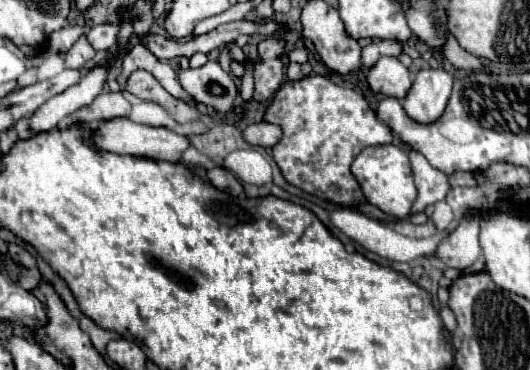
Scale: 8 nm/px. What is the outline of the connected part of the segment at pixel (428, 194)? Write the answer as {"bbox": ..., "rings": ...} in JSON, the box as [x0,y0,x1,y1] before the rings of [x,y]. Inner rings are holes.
{"bbox":[409,149,451,217],"rings":[[[411,149],[409,161],[413,167],[417,191],[419,191],[419,195],[411,207],[411,213],[409,213],[409,217],[411,217],[415,213],[421,213],[427,205],[435,205],[437,201],[443,201],[445,195],[449,193],[451,185],[449,185],[449,177],[443,171],[431,167],[429,161],[419,151]]]}

